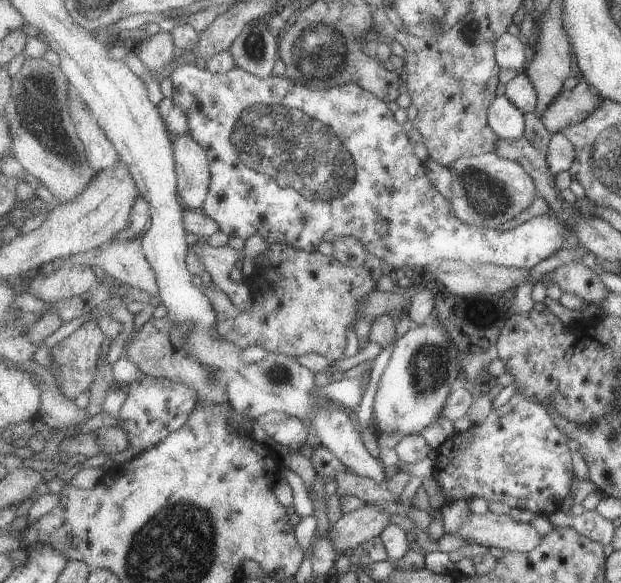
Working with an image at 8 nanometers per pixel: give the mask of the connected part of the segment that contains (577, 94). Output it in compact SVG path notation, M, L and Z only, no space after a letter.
M587 79L580 81L572 90L562 91L544 113L544 125L554 135L585 121L604 104L605 97L595 91Z

